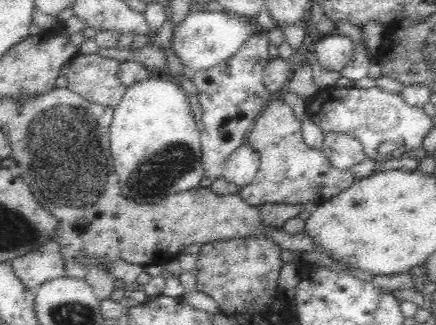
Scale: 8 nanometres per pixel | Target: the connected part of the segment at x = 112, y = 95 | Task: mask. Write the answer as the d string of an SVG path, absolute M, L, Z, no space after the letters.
M79 53L69 64L68 73L65 75L68 80L67 89L82 96L83 99L110 107L114 111L127 89L118 79L118 63L106 61L102 55L81 55Z

